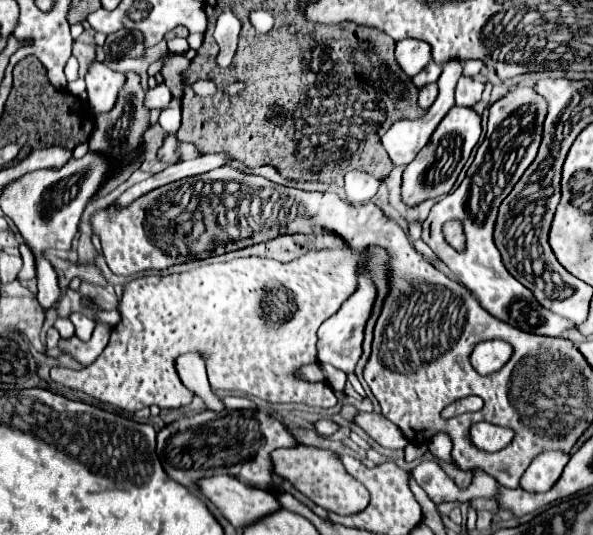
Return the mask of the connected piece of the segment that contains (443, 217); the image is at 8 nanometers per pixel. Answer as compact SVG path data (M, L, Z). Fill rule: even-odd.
M531 87L509 91L505 97L501 97L489 107L487 135L483 145L477 151L477 159L469 167L463 183L453 193L449 193L447 197L443 197L439 203L433 205L429 217L423 223L421 239L459 277L459 281L473 291L481 307L487 309L493 317L535 335L559 337L565 329L573 327L573 323L543 309L535 301L533 293L505 269L501 261L501 253L493 243L499 205L511 193L515 185L513 181L517 181L523 175L525 167L533 163L537 147L541 143L541 127L543 127L545 113L547 113L545 99L537 95ZM511 159L517 163L509 163ZM503 163L511 165L511 171L505 173ZM451 219L457 219L463 223L465 237L467 237L467 245L463 251L453 249L443 237L443 225Z

